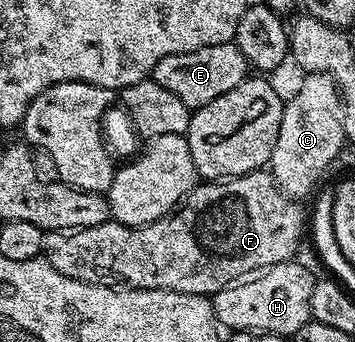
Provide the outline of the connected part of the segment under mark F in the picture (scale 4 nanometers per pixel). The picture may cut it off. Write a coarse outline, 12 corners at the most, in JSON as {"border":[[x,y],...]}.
{"border":[[268,171],[205,180],[149,225],[44,234],[79,281],[211,295],[297,256]]}

